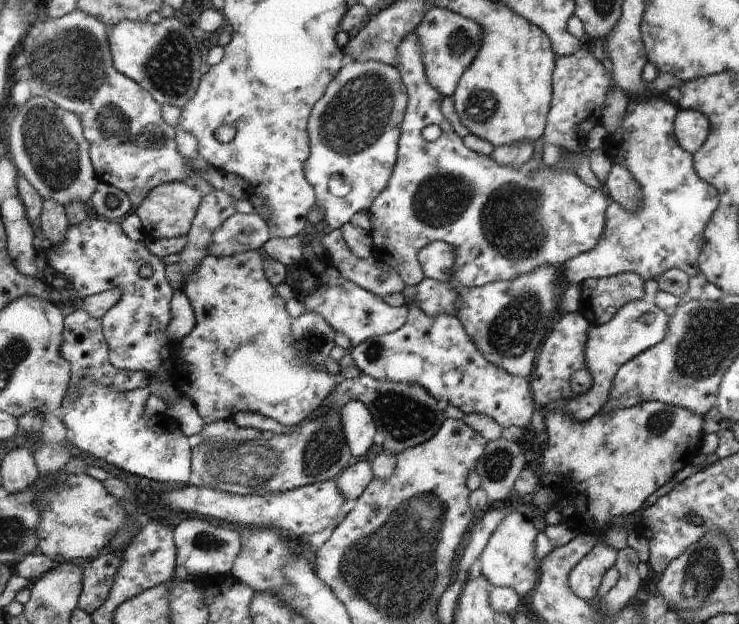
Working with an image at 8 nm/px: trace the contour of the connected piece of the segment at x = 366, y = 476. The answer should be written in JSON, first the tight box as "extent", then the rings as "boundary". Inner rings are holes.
{"extent":[335,461,374,501],"boundary":[[[359,461],[347,466],[335,479],[335,483],[346,501],[356,500],[374,477],[371,462]]]}

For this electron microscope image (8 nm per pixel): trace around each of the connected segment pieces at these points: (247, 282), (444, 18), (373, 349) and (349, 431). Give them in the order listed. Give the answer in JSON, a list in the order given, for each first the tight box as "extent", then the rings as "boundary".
[{"extent":[168,251,344,427],"boundary":[[[248,251],[233,254],[229,257],[215,257],[208,255],[199,262],[195,271],[192,271],[187,276],[181,289],[189,298],[189,303],[195,316],[195,325],[190,331],[190,334],[180,340],[180,344],[178,344],[178,352],[176,352],[176,356],[178,357],[170,360],[173,362],[173,366],[169,368],[168,372],[176,390],[182,396],[190,397],[193,400],[195,407],[201,414],[205,424],[216,422],[218,420],[231,420],[232,416],[237,412],[250,411],[269,416],[271,419],[277,420],[284,426],[292,427],[294,425],[300,425],[322,404],[322,401],[333,392],[336,385],[344,380],[339,372],[338,374],[332,374],[314,363],[308,364],[306,361],[303,361],[303,358],[299,355],[299,352],[293,345],[293,342],[295,341],[292,332],[294,318],[292,318],[286,311],[286,300],[278,295],[275,287],[273,287],[268,279],[266,279],[262,269],[260,251]]]},{"extent":[415,8,483,97],"boundary":[[[430,8],[415,28],[421,45],[426,80],[444,97],[452,97],[464,71],[472,64],[480,48],[483,32],[473,20],[448,9]]]},{"extent":[349,306,539,430],"boundary":[[[417,306],[410,307],[406,324],[398,330],[377,337],[370,337],[349,352],[354,364],[362,373],[378,380],[394,381],[404,384],[419,384],[424,387],[440,404],[451,404],[464,414],[476,413],[489,416],[502,428],[516,427],[527,430],[531,424],[532,414],[539,409],[535,402],[529,380],[517,377],[486,360],[476,348],[473,340],[454,315],[428,316]]]},{"extent":[338,399,376,458],"boundary":[[[351,399],[338,412],[343,433],[354,458],[364,456],[376,436],[376,424],[368,408],[359,400]]]}]

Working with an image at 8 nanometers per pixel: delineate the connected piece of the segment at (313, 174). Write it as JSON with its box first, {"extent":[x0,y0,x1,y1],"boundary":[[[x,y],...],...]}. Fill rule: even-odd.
{"extent":[304,60,407,232],"boundary":[[[346,60],[334,80],[326,87],[324,96],[311,110],[308,119],[310,156],[304,163],[304,176],[315,192],[315,207],[323,208],[326,224],[334,232],[351,222],[352,216],[362,211],[368,212],[376,197],[386,188],[397,161],[401,124],[407,111],[407,88],[396,67],[385,65],[380,61],[359,63]],[[338,174],[336,180],[350,186],[346,196],[335,196],[330,192],[328,180]]]}

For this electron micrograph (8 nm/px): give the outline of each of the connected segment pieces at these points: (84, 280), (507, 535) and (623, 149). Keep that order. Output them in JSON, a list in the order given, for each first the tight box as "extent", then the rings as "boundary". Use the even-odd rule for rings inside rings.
[{"extent":[37,219,174,374],"boundary":[[[89,219],[83,220],[80,224],[69,225],[62,242],[51,246],[45,254],[37,258],[39,265],[48,265],[56,272],[64,274],[69,282],[72,282],[73,293],[81,298],[86,298],[96,293],[109,291],[113,288],[121,290],[120,300],[101,318],[103,335],[109,348],[109,361],[119,369],[133,371],[148,371],[151,374],[162,365],[158,353],[160,348],[169,344],[166,336],[166,327],[171,319],[171,298],[174,290],[166,279],[165,264],[160,257],[152,254],[142,243],[133,241],[122,230],[119,222]],[[144,264],[150,264],[153,274],[150,277],[140,277],[140,268]]]},{"extent":[476,513,540,596],"boundary":[[[513,513],[507,516],[492,533],[476,568],[492,587],[508,587],[524,596],[532,590],[538,582],[540,564],[536,563],[536,536],[538,529],[525,516]]]},{"extent":[562,95,719,286],"boundary":[[[648,95],[644,97],[634,97],[629,98],[626,112],[624,112],[624,118],[620,127],[616,129],[611,135],[608,134],[606,138],[606,144],[604,145],[604,151],[607,155],[611,156],[611,161],[613,165],[619,165],[627,168],[630,171],[630,174],[636,179],[636,182],[641,186],[643,190],[643,206],[636,212],[627,211],[625,208],[622,208],[618,203],[610,202],[608,208],[605,212],[605,227],[602,233],[602,236],[598,239],[596,246],[585,253],[579,254],[570,260],[567,260],[562,265],[562,270],[565,274],[568,284],[579,286],[581,282],[584,282],[586,279],[601,279],[609,276],[614,276],[617,274],[622,274],[625,272],[636,273],[638,276],[641,276],[644,281],[648,279],[655,279],[657,276],[660,276],[663,272],[666,272],[670,269],[680,269],[686,272],[689,277],[693,277],[695,274],[700,273],[698,268],[698,259],[701,253],[702,245],[704,244],[705,238],[702,236],[704,227],[706,223],[710,220],[712,213],[716,210],[716,207],[719,203],[717,190],[710,186],[706,181],[703,181],[694,170],[693,167],[693,156],[686,152],[678,143],[675,137],[675,116],[678,112],[678,108],[670,102],[666,102],[664,98],[661,98],[660,95]]]}]

